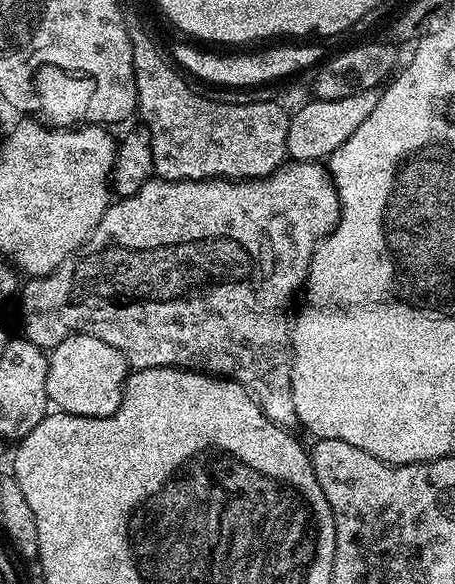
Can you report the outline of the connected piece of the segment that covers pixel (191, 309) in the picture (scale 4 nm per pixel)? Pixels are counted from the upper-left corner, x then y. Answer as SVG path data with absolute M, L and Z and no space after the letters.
M287 161L278 170L265 175L263 179L178 179L182 177L151 177L136 193L111 202L102 219L94 227L94 232L79 245L54 271L46 275L30 277L21 284L22 323L26 326L24 337L43 349L53 349L68 335L91 335L108 341L112 349L119 351L127 364L134 369L153 367L180 367L193 369L211 375L233 379L254 398L256 405L273 423L287 429L299 426L296 405L292 401L292 381L290 380L290 332L288 323L282 320L282 310L290 303L294 294L303 290L306 274L310 271L310 261L320 240L332 234L342 206L338 200L338 190L330 178L327 168L321 162L304 163Z

